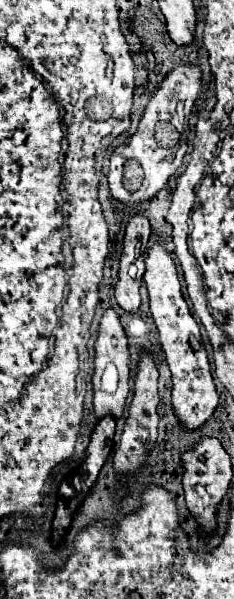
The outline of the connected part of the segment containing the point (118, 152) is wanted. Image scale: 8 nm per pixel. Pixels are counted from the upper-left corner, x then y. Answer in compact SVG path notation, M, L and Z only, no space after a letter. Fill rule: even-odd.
M179 65L175 67L161 83L153 99L149 101L143 119L139 121L137 133L127 139L125 145L117 147L111 155L111 167L109 167L109 191L115 201L125 203L129 207L139 205L143 201L151 201L161 189L167 187L169 179L177 175L179 167L183 165L183 157L187 153L187 137L189 137L189 113L191 107L199 95L201 89L201 69L197 65ZM127 159L135 159L143 171L145 179L137 193L129 193L123 189L121 173Z

